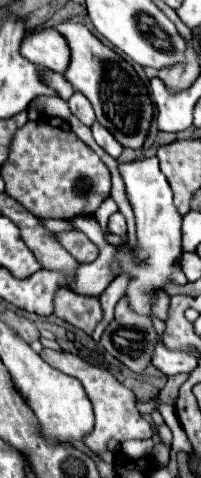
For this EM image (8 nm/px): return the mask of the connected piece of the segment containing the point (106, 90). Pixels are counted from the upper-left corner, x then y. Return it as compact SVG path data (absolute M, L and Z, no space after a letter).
M75 22L57 24L55 30L67 40L69 46L69 68L65 70L67 82L73 84L77 92L81 92L93 104L97 114L97 122L105 126L115 140L119 140L125 148L141 148L153 118L153 104L149 100L147 88L133 70L129 62L125 62L117 52L107 48L97 36L93 36L87 26Z

